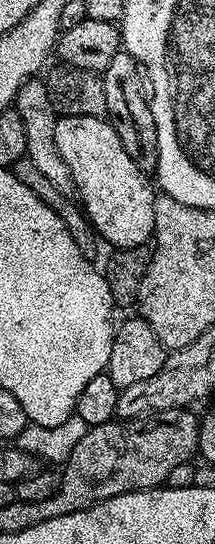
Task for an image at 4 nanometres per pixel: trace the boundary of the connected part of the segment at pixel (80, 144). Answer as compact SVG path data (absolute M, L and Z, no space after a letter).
M58 116L55 146L59 146L59 154L63 154L67 170L71 170L81 207L105 243L114 249L148 245L153 240L155 226L155 188L150 177L131 162L127 150L123 150L123 142L119 142L119 134L115 134L108 119Z

